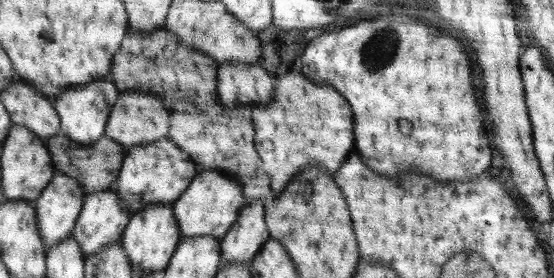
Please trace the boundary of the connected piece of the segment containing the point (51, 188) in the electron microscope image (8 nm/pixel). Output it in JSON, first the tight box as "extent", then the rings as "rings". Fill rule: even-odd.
{"extent":[33,171,86,248],"rings":[[[56,171],[56,180],[48,183],[33,203],[39,217],[39,233],[44,236],[45,247],[50,248],[74,234],[86,193],[79,181]]]}

